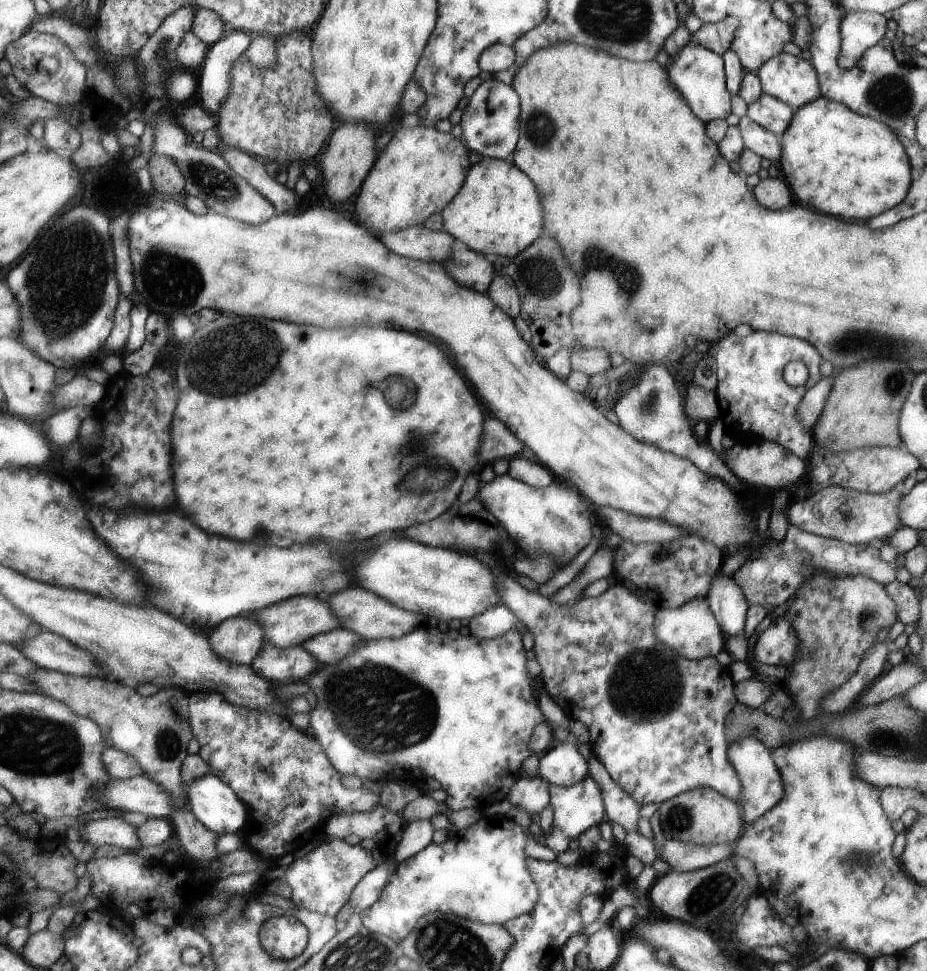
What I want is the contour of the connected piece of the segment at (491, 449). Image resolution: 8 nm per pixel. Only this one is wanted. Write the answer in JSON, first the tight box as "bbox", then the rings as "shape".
{"bbox":[480,420,524,465],"shape":[[[488,420],[488,432],[484,432],[480,445],[480,460],[485,465],[500,458],[511,459],[523,448],[524,444],[500,420]]]}

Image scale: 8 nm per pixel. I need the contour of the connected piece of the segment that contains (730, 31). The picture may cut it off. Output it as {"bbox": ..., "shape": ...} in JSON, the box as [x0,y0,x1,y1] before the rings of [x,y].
{"bbox":[692,15,740,56],"shape":[[[734,15],[725,16],[722,20],[715,23],[703,23],[692,34],[692,41],[723,56],[730,49],[730,44],[734,40],[734,32],[736,32],[739,24],[740,19]]]}

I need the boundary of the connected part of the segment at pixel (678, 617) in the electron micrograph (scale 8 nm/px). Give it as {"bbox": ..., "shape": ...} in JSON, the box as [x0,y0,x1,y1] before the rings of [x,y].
{"bbox":[655,598,724,660],"shape":[[[705,598],[692,599],[675,609],[658,609],[655,616],[655,635],[662,644],[690,660],[716,657],[724,648],[722,625],[711,611],[710,604],[706,604]]]}

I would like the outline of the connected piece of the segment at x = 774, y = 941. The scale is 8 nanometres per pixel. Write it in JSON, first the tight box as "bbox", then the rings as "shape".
{"bbox":[736,894,794,950],"shape":[[[752,894],[747,903],[745,913],[736,925],[736,936],[742,944],[755,950],[756,947],[784,947],[786,943],[794,942],[792,921],[776,917],[765,896]]]}

